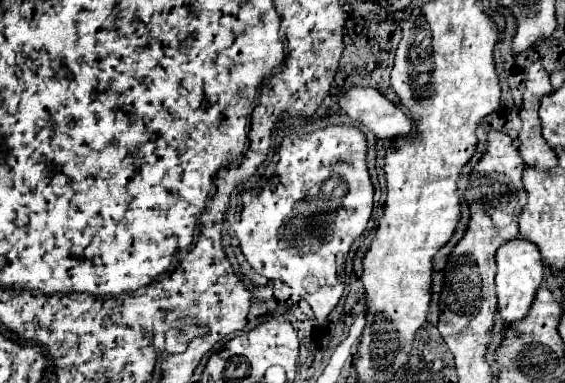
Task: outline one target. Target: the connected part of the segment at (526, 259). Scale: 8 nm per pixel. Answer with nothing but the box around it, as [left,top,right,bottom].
[495,239,543,323]

